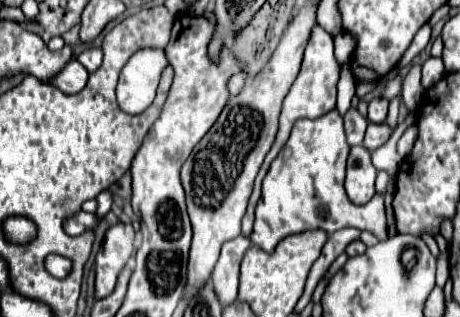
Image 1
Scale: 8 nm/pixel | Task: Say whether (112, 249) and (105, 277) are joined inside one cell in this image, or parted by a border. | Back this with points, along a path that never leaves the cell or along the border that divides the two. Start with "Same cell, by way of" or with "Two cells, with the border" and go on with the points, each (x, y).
Same cell, by way of (109, 274)

